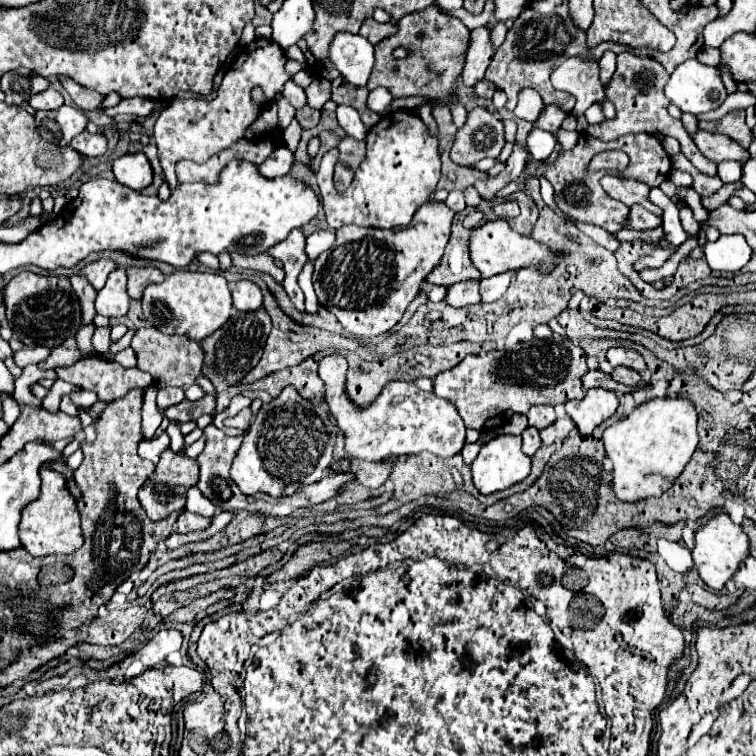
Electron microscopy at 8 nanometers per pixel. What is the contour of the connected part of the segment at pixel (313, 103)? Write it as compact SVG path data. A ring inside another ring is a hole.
M315 78L305 88L305 96L307 96L307 106L311 106L313 110L321 110L323 104L331 98L331 82L325 78Z

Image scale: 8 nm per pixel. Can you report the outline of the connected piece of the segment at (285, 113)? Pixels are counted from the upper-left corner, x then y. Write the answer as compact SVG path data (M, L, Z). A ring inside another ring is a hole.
M281 98L277 102L277 108L279 108L279 124L277 124L277 128L285 130L289 126L289 122L293 120L293 116L295 116L295 108L285 98Z

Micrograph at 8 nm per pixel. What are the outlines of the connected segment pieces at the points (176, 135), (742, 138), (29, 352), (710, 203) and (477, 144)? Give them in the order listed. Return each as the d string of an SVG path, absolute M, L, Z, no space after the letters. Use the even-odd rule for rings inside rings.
M255 38L251 44L239 50L213 100L175 98L169 102L169 106L157 118L155 142L159 148L159 162L163 166L165 180L169 182L171 188L177 186L175 164L179 160L205 162L215 152L221 152L223 148L231 146L233 142L245 136L245 130L261 116L267 104L275 102L275 96L283 92L283 84L291 78L285 72L285 60L287 60L285 52L283 48L279 48L279 44L275 44L275 40ZM255 86L259 86L265 94L263 104L257 104L251 98L251 90Z
M733 110L727 116L723 116L721 120L703 120L699 122L699 128L709 130L709 132L717 132L723 136L729 136L731 140L735 140L741 148L749 148L753 136L749 126L745 124L745 110Z
M35 346L35 348L21 348L19 352L13 354L13 360L17 366L25 368L27 364L39 364L49 356L49 350L45 346Z
M741 181L736 183L724 184L721 189L719 189L715 194L711 196L703 196L701 198L701 204L705 210L715 210L720 205L726 203L728 199L733 195L734 191L742 188L743 184Z
M473 108L467 114L467 122L455 134L455 142L451 148L451 160L459 166L469 166L481 158L497 158L503 146L505 146L505 140L503 140L501 120L495 114L487 112L485 108Z

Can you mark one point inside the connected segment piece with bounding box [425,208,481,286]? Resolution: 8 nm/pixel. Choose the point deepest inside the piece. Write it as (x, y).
(456, 266)

